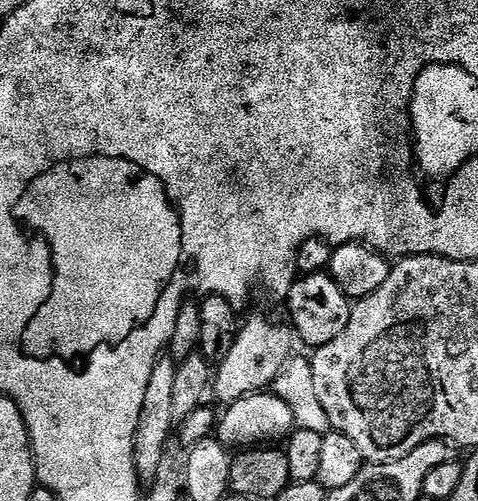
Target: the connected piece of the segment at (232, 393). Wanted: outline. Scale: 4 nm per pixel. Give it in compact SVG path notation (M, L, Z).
M259 314L253 315L248 322L246 319L240 325L233 348L229 348L229 356L225 356L225 360L218 363L213 374L213 394L216 394L223 404L230 404L250 394L266 391L274 383L275 377L293 354L292 331L286 325L283 326L278 326Z

